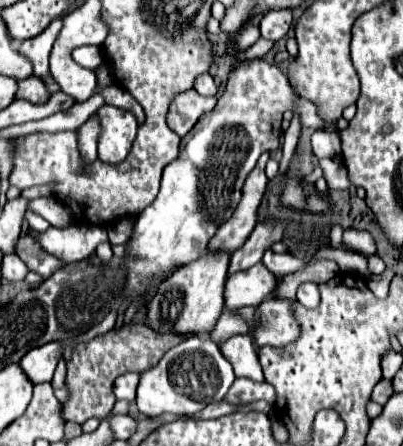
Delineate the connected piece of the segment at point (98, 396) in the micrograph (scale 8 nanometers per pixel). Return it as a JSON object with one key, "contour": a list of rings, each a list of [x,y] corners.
{"contour":[[[143,324],[123,326],[119,331],[109,331],[85,345],[79,345],[73,353],[73,359],[67,363],[67,387],[71,397],[63,403],[65,421],[73,421],[83,425],[91,417],[107,417],[113,409],[113,381],[127,371],[147,371],[157,365],[157,361],[175,345],[185,341],[191,335],[173,335],[173,333],[157,333]]]}

